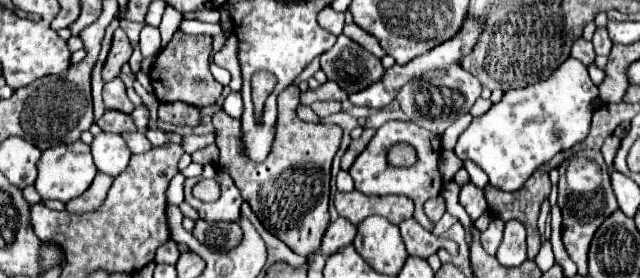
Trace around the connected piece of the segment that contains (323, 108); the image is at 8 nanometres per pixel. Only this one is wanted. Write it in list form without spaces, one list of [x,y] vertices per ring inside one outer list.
[[[315,101],[315,103],[311,103],[311,109],[313,109],[321,119],[325,119],[325,117],[329,117],[329,115],[333,115],[333,113],[339,113],[339,111],[341,111],[341,103],[339,103],[339,101]]]

